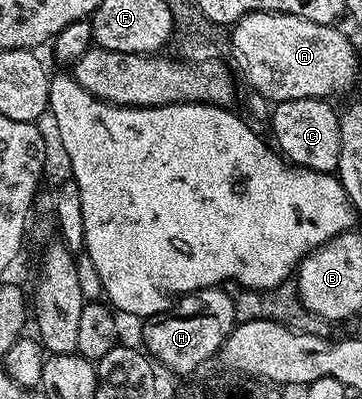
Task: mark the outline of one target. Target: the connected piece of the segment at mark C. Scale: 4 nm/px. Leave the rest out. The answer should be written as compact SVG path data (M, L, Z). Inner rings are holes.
M300 98L278 102L271 110L271 123L273 122L273 138L276 149L292 165L302 166L305 170L314 170L320 174L331 174L336 171L339 164L339 120L338 111L333 110L334 103L324 98Z

